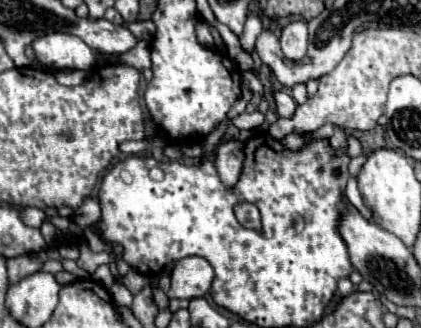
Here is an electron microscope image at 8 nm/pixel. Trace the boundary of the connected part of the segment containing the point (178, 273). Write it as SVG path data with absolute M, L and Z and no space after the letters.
M184 257L176 261L172 269L172 287L168 291L170 299L194 299L204 297L214 279L214 269L204 257Z

